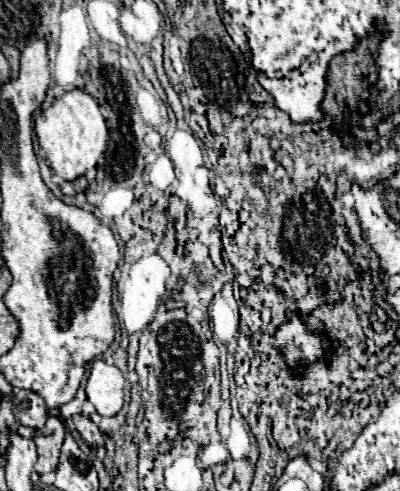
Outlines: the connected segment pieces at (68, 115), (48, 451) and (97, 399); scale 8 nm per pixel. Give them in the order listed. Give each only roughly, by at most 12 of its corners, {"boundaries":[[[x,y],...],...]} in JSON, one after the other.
{"boundaries":[[[70,90],[36,118],[54,174],[74,180],[104,154],[98,102]],[[50,416],[34,432],[20,425],[18,434],[38,446],[36,472],[48,474],[56,468],[64,442],[60,416]],[[94,360],[86,396],[100,416],[124,404],[122,372]]]}

